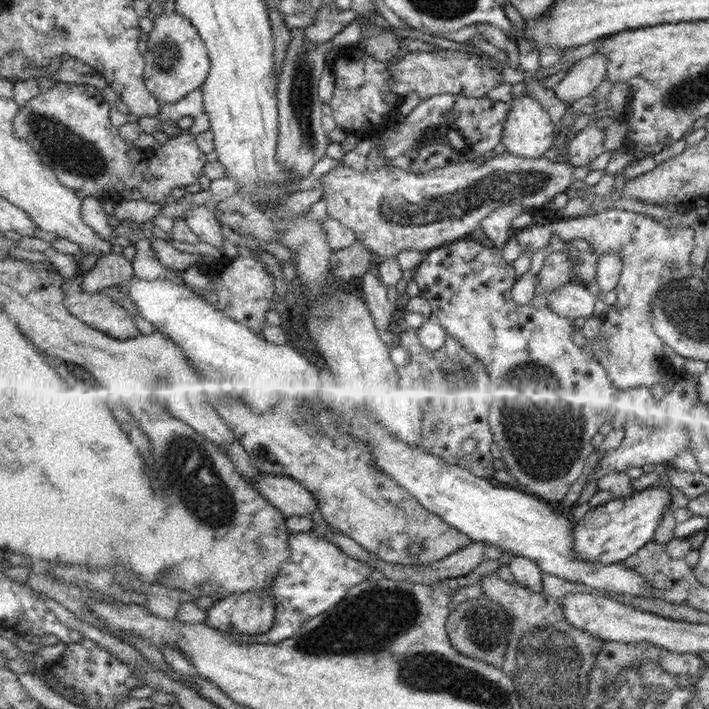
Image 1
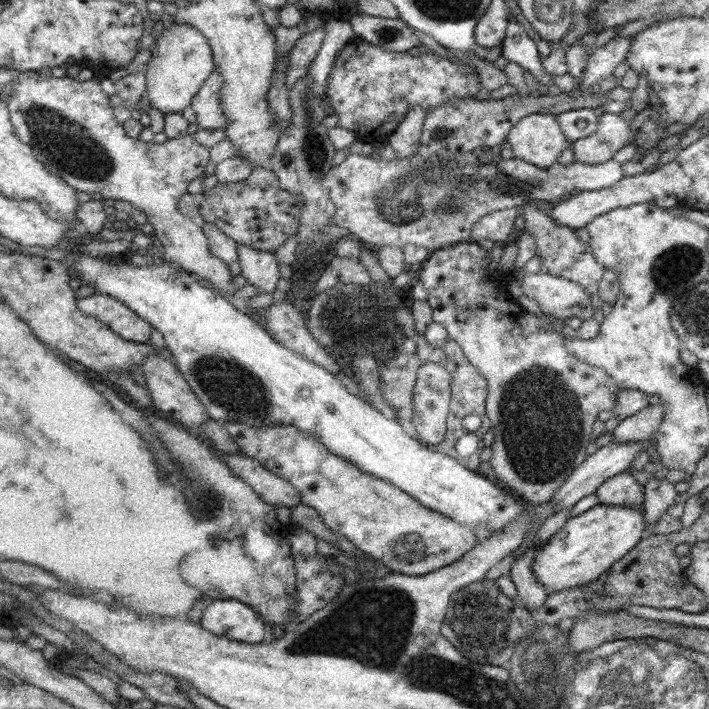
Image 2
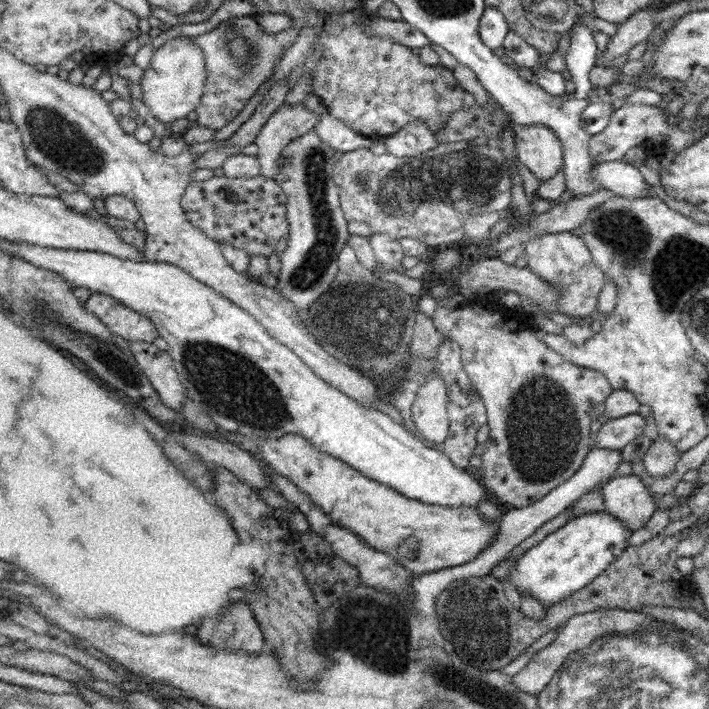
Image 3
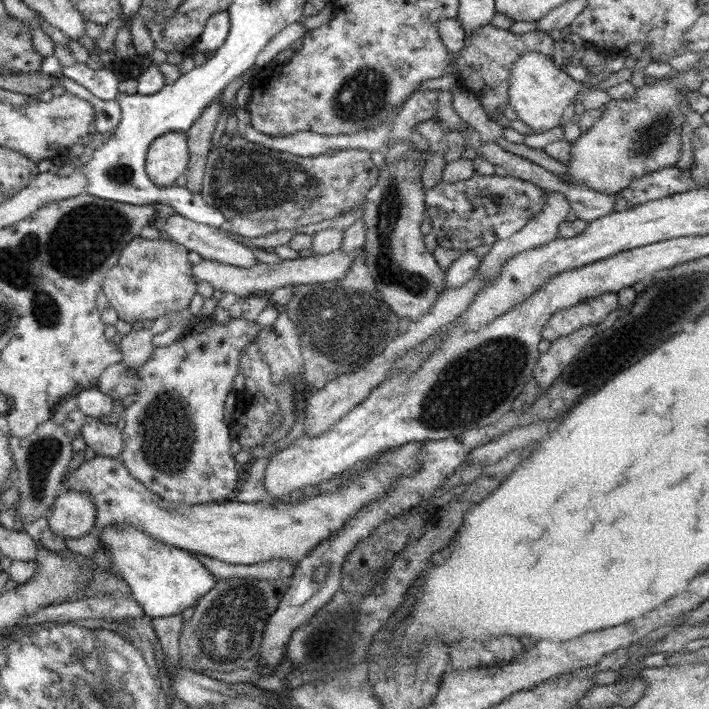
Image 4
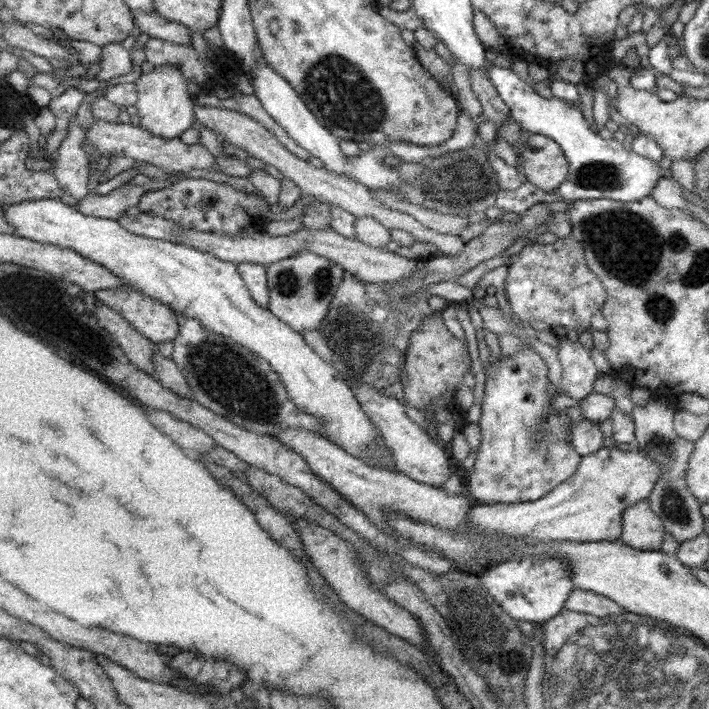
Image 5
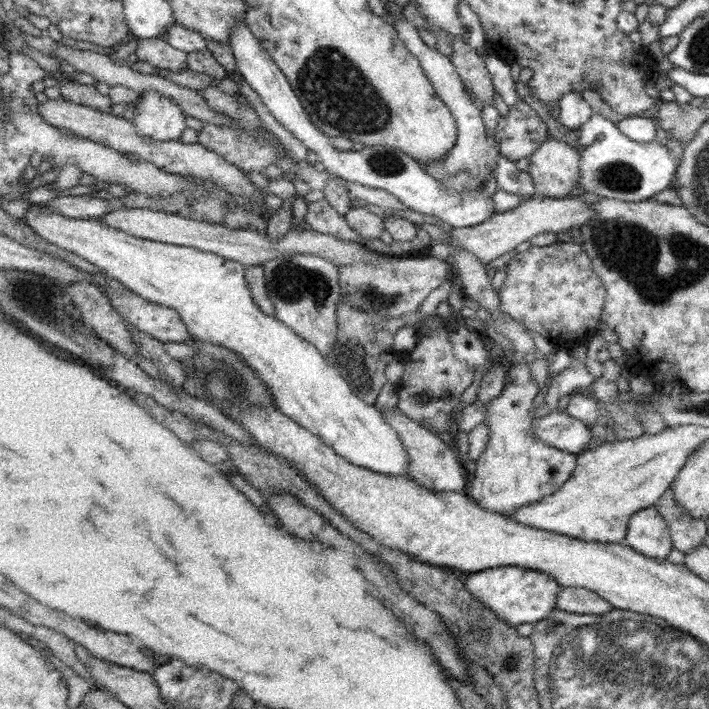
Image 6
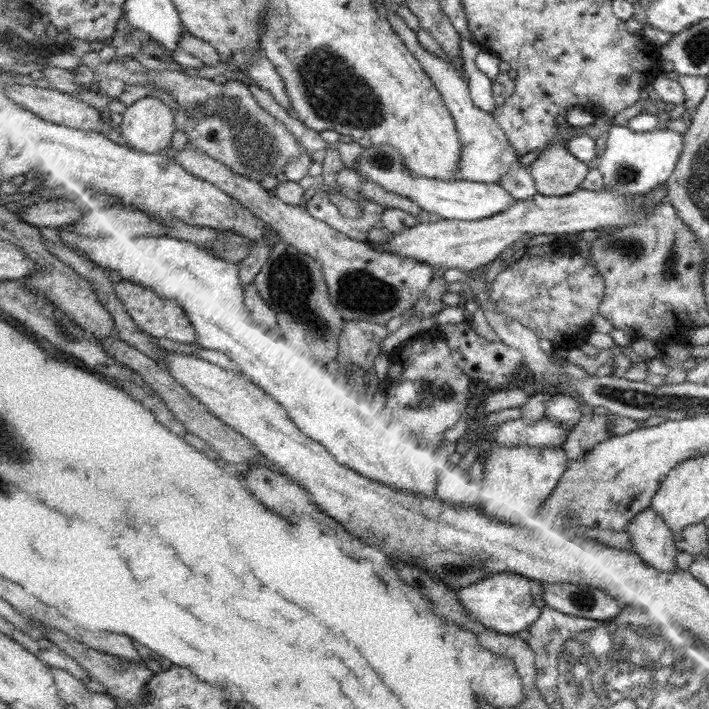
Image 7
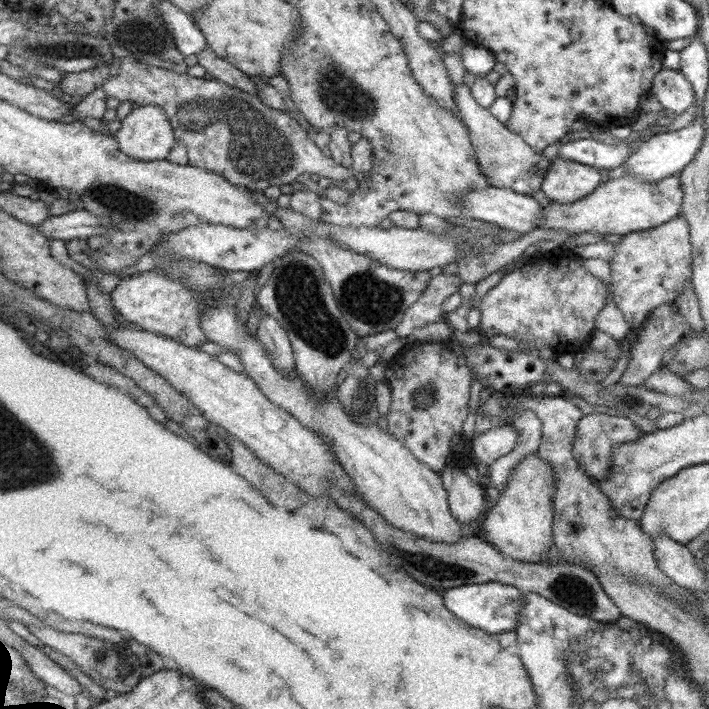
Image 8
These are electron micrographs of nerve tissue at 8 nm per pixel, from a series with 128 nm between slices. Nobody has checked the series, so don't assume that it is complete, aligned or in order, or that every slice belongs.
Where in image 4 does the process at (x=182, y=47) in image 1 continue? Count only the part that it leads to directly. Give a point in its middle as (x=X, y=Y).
(x=539, y=91)

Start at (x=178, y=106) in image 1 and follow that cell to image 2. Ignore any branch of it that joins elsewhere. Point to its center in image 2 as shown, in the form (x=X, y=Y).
(x=206, y=104)

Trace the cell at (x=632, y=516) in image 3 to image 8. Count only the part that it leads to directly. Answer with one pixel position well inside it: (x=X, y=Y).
(x=673, y=558)

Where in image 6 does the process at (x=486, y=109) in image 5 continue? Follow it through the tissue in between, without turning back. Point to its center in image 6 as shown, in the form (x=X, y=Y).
(x=469, y=66)

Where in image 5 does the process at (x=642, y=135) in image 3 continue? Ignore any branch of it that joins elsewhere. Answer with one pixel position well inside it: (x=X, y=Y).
(x=683, y=127)

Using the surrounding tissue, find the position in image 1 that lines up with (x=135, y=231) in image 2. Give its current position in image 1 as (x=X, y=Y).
(x=130, y=230)

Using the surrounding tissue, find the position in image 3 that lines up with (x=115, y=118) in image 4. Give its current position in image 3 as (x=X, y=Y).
(x=593, y=118)

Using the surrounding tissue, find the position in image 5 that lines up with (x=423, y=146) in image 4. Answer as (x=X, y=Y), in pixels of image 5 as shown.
(x=285, y=146)

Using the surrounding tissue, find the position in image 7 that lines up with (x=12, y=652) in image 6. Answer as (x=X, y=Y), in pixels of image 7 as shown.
(x=16, y=655)

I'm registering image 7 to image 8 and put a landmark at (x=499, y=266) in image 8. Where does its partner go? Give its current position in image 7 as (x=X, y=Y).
(x=495, y=263)

